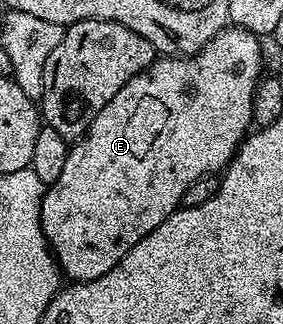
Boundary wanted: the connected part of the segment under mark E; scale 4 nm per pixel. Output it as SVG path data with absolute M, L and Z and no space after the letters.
M231 25L218 31L212 37L210 46L212 48L220 47L223 50L217 52L212 59L210 59L211 49L207 47L190 57L156 58L155 62L150 63L144 71L137 73L125 86L117 89L117 93L107 102L105 109L101 109L101 113L97 113L97 117L93 117L93 121L87 126L87 132L80 139L76 139L70 144L65 157L65 170L62 171L61 177L57 177L57 181L53 181L44 190L43 204L41 205L43 235L47 239L52 255L55 256L60 272L66 278L68 275L68 280L84 283L109 273L109 269L113 269L117 265L117 261L121 261L121 257L125 257L125 253L129 253L129 249L133 249L133 245L137 245L137 241L141 241L149 233L153 233L153 229L157 229L157 225L161 225L161 221L165 221L175 211L179 210L185 189L189 189L189 185L193 185L193 181L197 181L206 175L215 175L222 172L227 164L231 162L235 152L239 150L239 146L247 138L249 128L252 126L253 97L264 71L261 52L243 51L240 55L234 55L233 52L227 50L230 47L251 47L254 43L257 43L257 39L250 31L244 31L241 27Z

